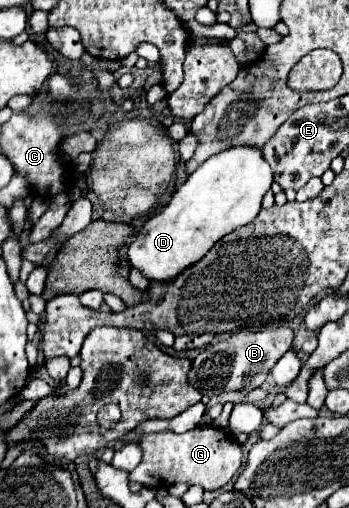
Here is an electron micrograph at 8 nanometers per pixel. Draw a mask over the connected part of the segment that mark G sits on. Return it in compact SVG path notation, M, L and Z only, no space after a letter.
M196 426L182 434L168 430L144 434L140 450L142 462L130 472L130 484L142 484L146 488L168 488L176 482L184 482L188 486L200 484L204 490L220 490L234 478L246 460L242 446L216 426Z

